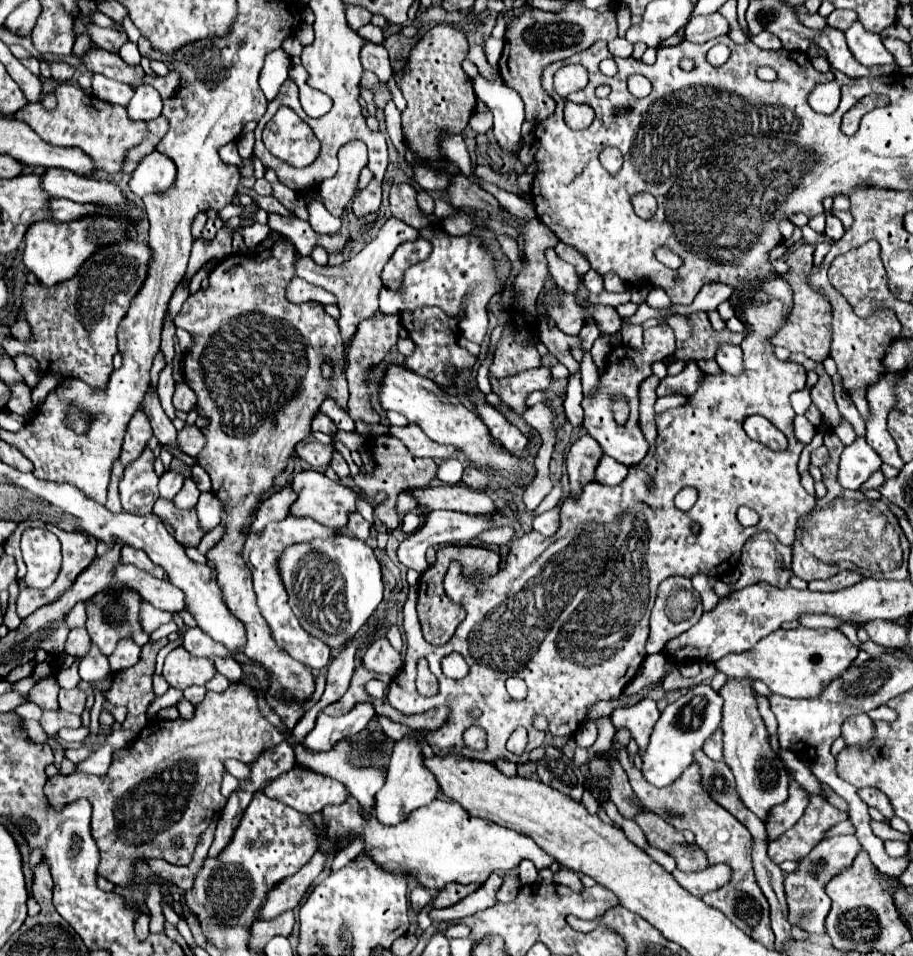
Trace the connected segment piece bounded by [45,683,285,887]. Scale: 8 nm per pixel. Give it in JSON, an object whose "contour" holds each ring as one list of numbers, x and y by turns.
{"contour":[[231,683,223,693,207,691,205,699,195,705,195,717,191,721,181,717,175,721,149,721,127,749,121,749,113,755,113,763,105,777,81,771,71,775,55,775,47,781,45,795,57,807,63,807,65,803,79,797,89,799,93,805,91,833,101,853,99,877,105,877,119,887,137,887,139,883,135,883,133,869,141,859,165,859,173,865,191,863,199,835,209,827,215,811,221,811,227,801,219,791,225,773,225,761,237,759,253,765,263,755,263,751,279,745,283,739,285,737,263,719,255,703,255,695,251,695,243,683]]}

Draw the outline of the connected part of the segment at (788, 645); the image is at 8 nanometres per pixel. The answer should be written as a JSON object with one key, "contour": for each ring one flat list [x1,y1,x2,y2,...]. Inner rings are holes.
{"contour":[[779,629,761,639,751,651,743,655,725,655,715,663,727,677,755,677,761,679,773,693,783,697,819,697,825,687,837,679,857,657,859,649,835,629]]}

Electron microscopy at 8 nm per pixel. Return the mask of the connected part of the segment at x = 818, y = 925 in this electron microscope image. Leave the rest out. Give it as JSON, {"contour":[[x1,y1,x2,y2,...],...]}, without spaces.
{"contour":[[833,835,827,839,821,839,811,855,799,863,799,869,795,873,789,873,785,877,785,895,787,895,787,905,789,905,789,919,791,925,799,925,803,931,815,931,815,933,825,933,825,917,827,911,831,909,831,899,827,893,823,893,823,887,831,875,837,875,839,871,847,869,855,855,859,853,859,841,855,835]]}

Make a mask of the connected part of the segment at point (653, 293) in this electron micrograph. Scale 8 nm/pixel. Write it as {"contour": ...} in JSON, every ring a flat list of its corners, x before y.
{"contour":[[663,289,650,290,645,302,653,309,657,309,657,311,669,311,671,305,673,305]]}

